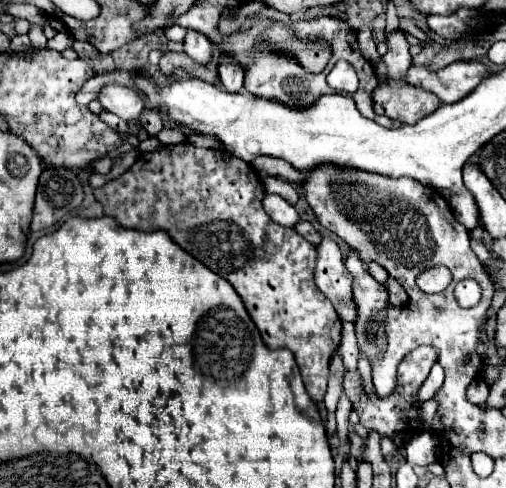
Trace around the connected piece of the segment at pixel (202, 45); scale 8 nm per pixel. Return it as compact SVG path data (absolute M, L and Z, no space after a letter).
M188 31L186 37L184 37L184 51L194 61L208 63L212 59L212 41L206 35L202 35L202 33Z

